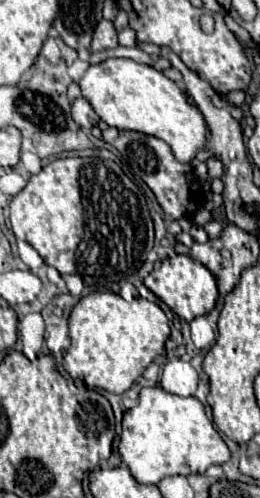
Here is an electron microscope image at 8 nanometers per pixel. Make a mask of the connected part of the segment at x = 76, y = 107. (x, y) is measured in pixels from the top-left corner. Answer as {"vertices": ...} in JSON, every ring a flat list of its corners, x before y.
{"vertices":[[76,98,76,102,72,104,72,118,76,124,80,124,82,128,94,128,100,122,100,116,92,110,90,102,84,98]]}

